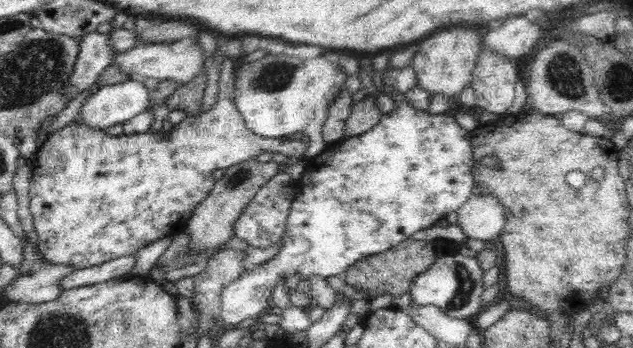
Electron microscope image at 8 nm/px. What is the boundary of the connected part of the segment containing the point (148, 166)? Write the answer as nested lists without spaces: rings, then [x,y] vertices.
[[[225,56],[223,58],[222,64],[219,65],[219,93],[217,94],[217,101],[212,107],[204,112],[198,113],[197,115],[188,115],[180,124],[173,126],[170,130],[169,135],[166,133],[151,133],[146,131],[144,133],[135,133],[131,135],[118,135],[111,136],[105,133],[105,131],[100,129],[95,129],[84,123],[70,123],[65,127],[56,128],[54,132],[49,134],[49,137],[41,144],[38,152],[35,154],[35,158],[32,160],[33,163],[33,175],[30,179],[30,210],[31,216],[33,217],[34,231],[37,235],[37,247],[40,250],[40,254],[44,256],[44,259],[48,263],[60,264],[72,266],[76,269],[89,268],[92,266],[101,266],[104,262],[109,262],[110,260],[116,260],[122,256],[136,255],[138,250],[149,246],[152,242],[162,238],[162,236],[174,236],[176,234],[184,233],[187,221],[190,219],[192,212],[198,207],[198,204],[202,200],[206,200],[206,196],[209,196],[216,184],[214,175],[212,172],[217,168],[228,168],[233,164],[238,164],[244,162],[245,160],[256,159],[262,152],[272,152],[277,151],[289,156],[299,157],[300,160],[307,160],[305,154],[307,153],[307,145],[300,140],[285,140],[284,142],[277,142],[275,139],[264,138],[263,136],[255,135],[248,127],[245,125],[245,120],[238,112],[238,108],[234,105],[234,80],[235,80],[235,63],[230,57],[230,60],[226,60]]]

